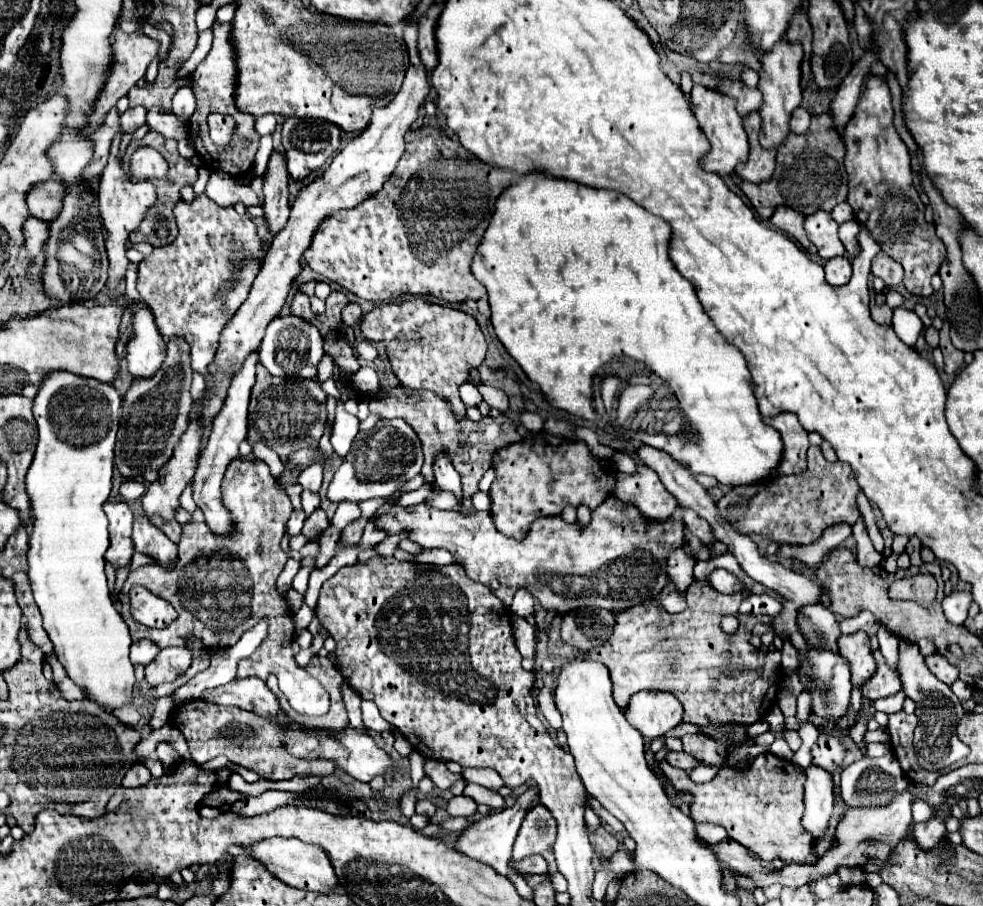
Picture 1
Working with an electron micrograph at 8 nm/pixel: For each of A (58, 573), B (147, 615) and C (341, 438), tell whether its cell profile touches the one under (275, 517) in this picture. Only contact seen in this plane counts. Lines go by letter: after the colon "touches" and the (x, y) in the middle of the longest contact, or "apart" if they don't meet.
A: touches (124, 621)
B: touches (158, 596)
C: apart

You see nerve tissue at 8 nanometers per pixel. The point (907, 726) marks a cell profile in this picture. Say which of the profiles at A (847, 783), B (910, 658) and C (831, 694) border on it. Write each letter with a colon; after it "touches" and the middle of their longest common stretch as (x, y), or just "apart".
A: touches (901, 767)
B: touches (913, 746)
C: apart

